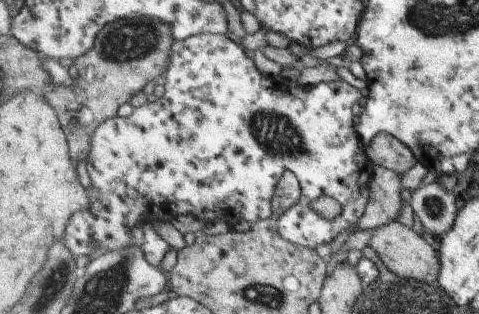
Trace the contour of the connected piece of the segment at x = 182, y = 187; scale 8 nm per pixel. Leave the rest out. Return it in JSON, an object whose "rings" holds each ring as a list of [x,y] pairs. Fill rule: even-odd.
{"rings":[[[195,34],[191,37],[175,41],[172,47],[172,57],[168,70],[166,71],[166,83],[164,84],[165,93],[163,97],[152,103],[146,102],[142,106],[134,108],[133,113],[127,117],[114,117],[104,121],[97,129],[92,137],[92,146],[90,147],[90,158],[87,163],[88,175],[91,179],[90,188],[88,188],[88,196],[90,197],[90,207],[82,209],[72,215],[69,219],[68,226],[64,234],[64,243],[71,250],[75,257],[81,255],[93,255],[93,253],[103,253],[121,251],[136,244],[133,239],[133,233],[129,229],[137,226],[138,222],[153,221],[153,219],[163,220],[166,222],[173,219],[189,219],[193,218],[196,222],[210,225],[214,219],[223,219],[227,217],[229,223],[237,223],[239,219],[245,219],[251,224],[266,220],[267,217],[273,215],[273,205],[271,199],[275,195],[275,189],[281,181],[281,175],[289,169],[293,173],[297,173],[301,187],[303,187],[303,195],[301,201],[297,205],[293,205],[289,211],[285,211],[279,217],[279,232],[285,240],[295,245],[305,246],[309,249],[319,247],[320,243],[331,243],[343,229],[349,229],[353,223],[358,223],[366,213],[369,198],[372,191],[370,190],[373,166],[369,157],[365,154],[364,144],[356,135],[354,128],[355,119],[353,108],[359,98],[363,98],[360,93],[349,83],[339,82],[323,82],[319,85],[308,88],[299,84],[292,84],[279,76],[265,76],[255,65],[253,58],[247,57],[247,53],[243,51],[243,46],[237,41],[233,41],[231,37],[225,34]],[[322,195],[334,197],[341,203],[342,212],[337,219],[328,220],[324,216],[320,216],[313,208],[312,203]],[[95,241],[98,246],[91,247],[91,243]]]}

